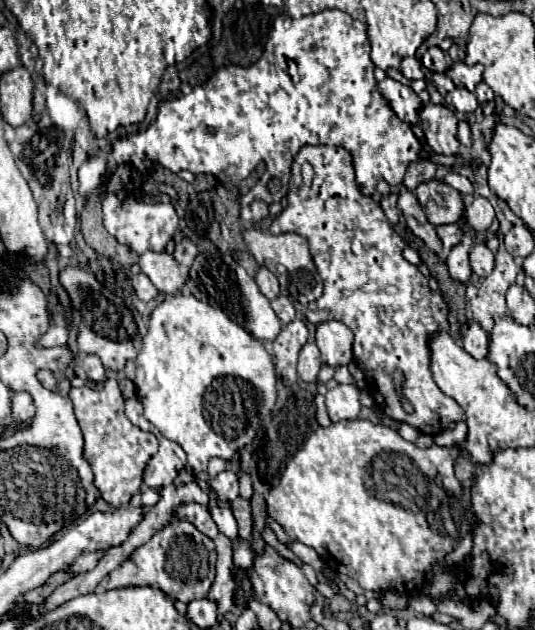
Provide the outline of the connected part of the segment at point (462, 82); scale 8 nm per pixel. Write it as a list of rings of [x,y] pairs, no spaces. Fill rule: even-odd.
[[[457,62],[447,70],[447,76],[455,82],[457,88],[467,88],[469,92],[473,92],[475,86],[481,82],[481,72],[483,72],[481,64],[467,66],[465,62]]]

